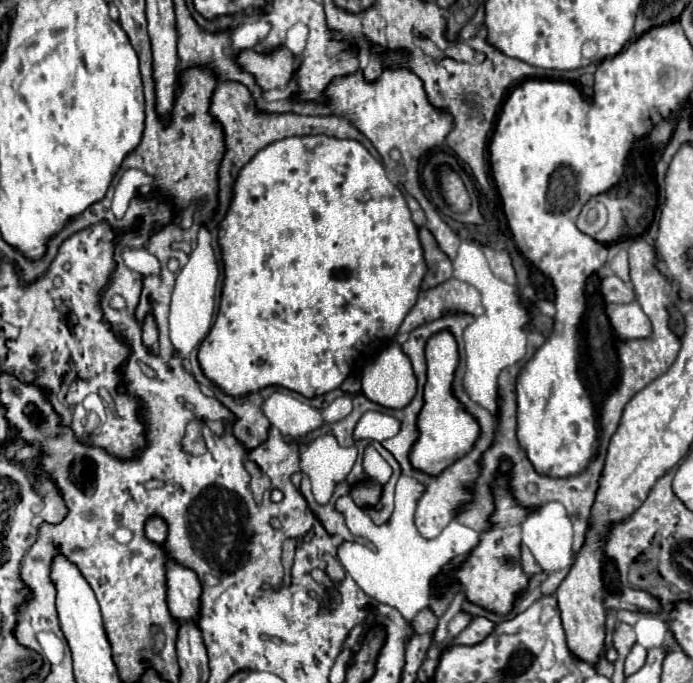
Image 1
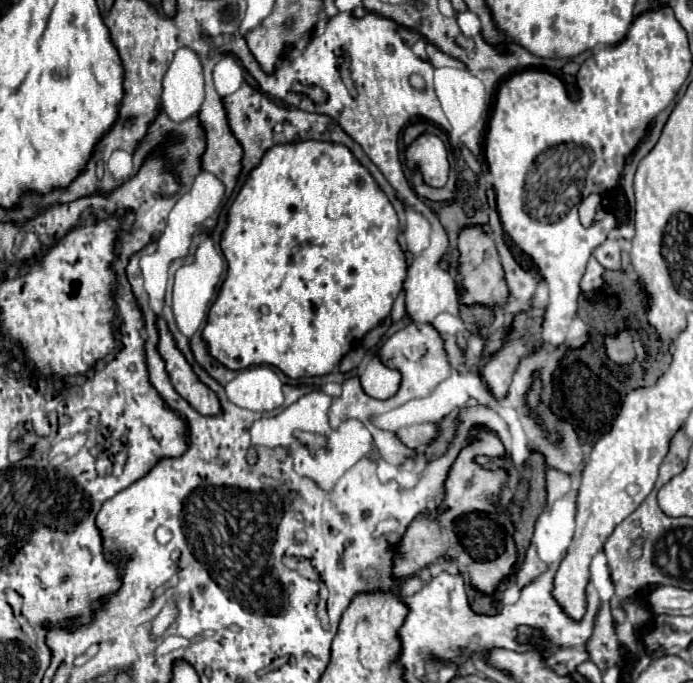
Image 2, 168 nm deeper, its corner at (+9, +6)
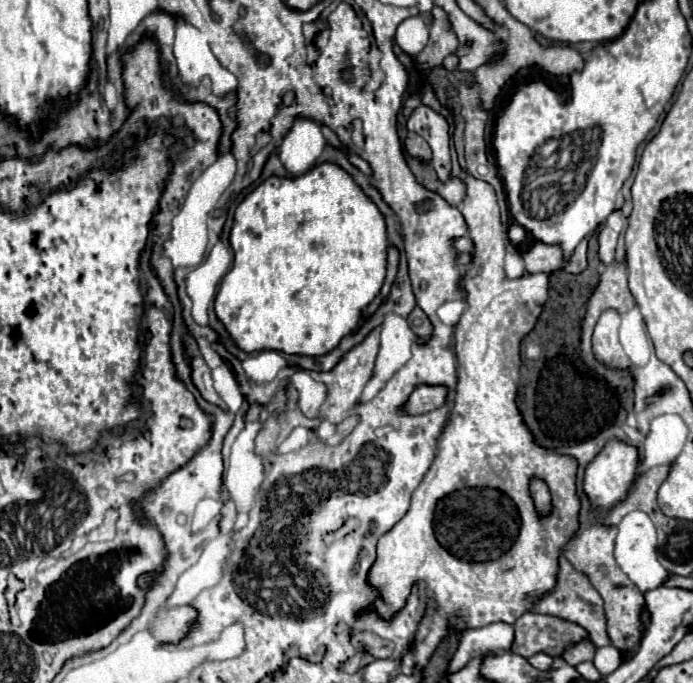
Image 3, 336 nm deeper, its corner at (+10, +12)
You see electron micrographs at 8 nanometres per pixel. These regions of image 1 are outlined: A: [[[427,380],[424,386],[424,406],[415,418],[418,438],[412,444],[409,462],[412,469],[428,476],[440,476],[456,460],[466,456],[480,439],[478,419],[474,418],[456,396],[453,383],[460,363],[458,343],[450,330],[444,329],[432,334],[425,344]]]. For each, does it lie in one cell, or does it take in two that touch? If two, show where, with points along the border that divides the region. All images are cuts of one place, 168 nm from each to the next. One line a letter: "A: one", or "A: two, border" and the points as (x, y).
A: one

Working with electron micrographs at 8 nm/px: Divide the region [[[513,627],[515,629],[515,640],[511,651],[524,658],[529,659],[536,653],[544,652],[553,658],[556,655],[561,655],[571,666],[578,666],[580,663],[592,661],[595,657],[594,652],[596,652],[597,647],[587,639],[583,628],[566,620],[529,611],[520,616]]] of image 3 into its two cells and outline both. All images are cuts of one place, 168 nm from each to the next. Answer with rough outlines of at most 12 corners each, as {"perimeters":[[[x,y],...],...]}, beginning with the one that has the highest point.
{"perimeters":[[[525,612],[513,625],[512,652],[562,655],[587,639],[583,628]],[[589,639],[568,645],[561,657],[571,666],[592,661],[596,648]]]}

